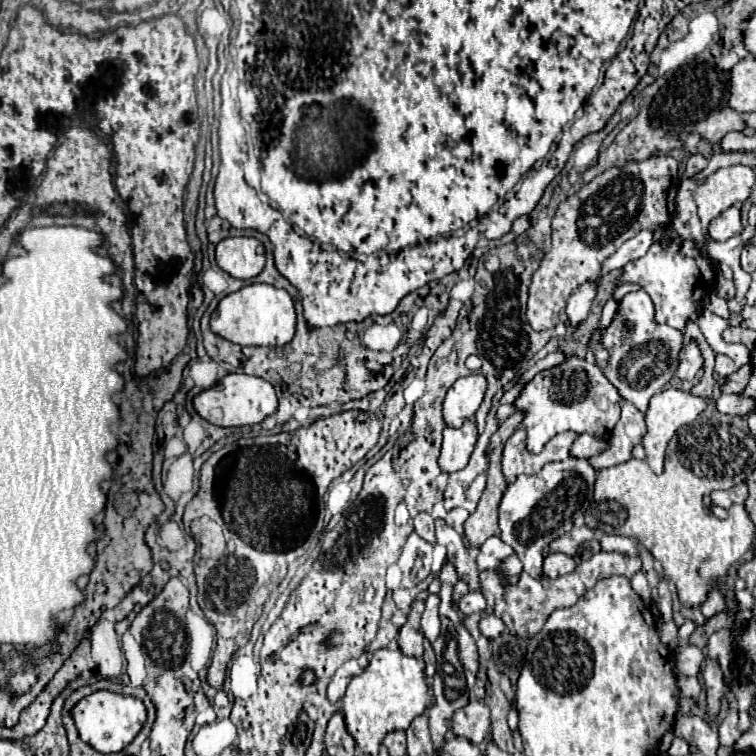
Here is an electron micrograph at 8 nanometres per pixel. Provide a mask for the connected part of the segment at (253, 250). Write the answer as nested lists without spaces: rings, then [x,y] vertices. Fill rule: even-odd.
[[[224,238],[216,246],[216,264],[234,278],[250,280],[258,276],[264,268],[264,262],[264,246],[256,238]]]

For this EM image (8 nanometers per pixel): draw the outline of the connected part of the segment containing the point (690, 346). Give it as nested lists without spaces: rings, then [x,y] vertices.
[[[690,340],[682,350],[682,360],[680,360],[680,366],[676,370],[676,376],[684,382],[692,380],[696,376],[696,372],[702,368],[702,362],[704,362],[704,358],[702,358],[702,352],[698,348],[698,342]]]

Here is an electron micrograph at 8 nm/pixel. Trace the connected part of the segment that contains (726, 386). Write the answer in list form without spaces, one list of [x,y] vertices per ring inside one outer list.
[[[750,364],[740,366],[726,378],[726,382],[720,386],[720,390],[726,394],[740,394],[740,390],[744,390],[744,386],[748,384],[748,374],[750,374]]]

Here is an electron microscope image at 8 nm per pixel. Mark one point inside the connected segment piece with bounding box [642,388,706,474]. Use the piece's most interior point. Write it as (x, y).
(671, 408)

